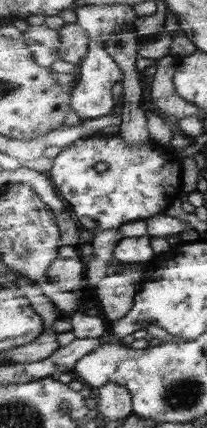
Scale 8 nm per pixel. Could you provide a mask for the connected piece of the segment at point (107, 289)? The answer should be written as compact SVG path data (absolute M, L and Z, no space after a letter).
M108 274L96 287L98 299L109 323L122 319L134 307L138 289L126 274Z

